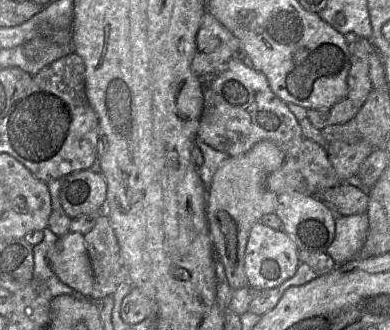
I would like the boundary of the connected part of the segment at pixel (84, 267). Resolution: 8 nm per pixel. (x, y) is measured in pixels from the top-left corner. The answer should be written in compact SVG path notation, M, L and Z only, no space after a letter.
M70 232L59 237L49 251L49 263L61 282L91 296L94 277L83 234Z

